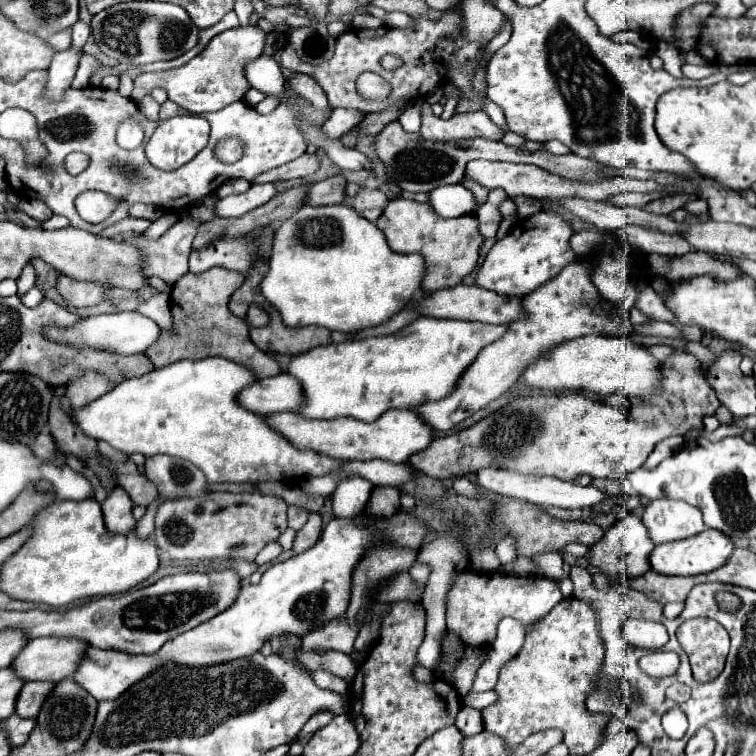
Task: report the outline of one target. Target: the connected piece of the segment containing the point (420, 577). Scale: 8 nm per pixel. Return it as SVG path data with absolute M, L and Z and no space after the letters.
M413 562L413 566L409 568L409 574L411 574L411 578L415 582L425 584L427 578L429 578L429 574L431 574L431 566L429 564L423 564L423 562Z

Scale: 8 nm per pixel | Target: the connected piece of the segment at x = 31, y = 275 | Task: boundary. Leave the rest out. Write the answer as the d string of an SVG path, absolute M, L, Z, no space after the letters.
M31 264L23 270L23 276L17 280L17 286L19 286L19 292L17 292L19 298L21 298L23 294L27 294L27 292L35 286L35 270L33 270Z

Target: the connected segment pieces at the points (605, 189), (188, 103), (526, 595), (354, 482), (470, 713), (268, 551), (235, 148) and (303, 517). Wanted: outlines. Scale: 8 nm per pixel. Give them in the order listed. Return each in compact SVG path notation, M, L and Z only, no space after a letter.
M471 160L467 164L465 170L465 178L473 180L489 190L493 188L503 188L509 198L515 198L517 194L525 194L525 196L533 196L539 200L563 200L563 198L589 198L589 200L605 200L611 198L615 194L621 192L653 192L653 190L673 190L679 192L673 186L661 186L655 180L631 180L631 178L623 178L623 176L615 176L615 178L607 178L603 182L595 182L595 184L579 184L579 182L567 182L567 178L559 178L555 174L547 174L545 170L539 170L537 166L531 164L511 164L511 162L489 162L489 160Z
M239 26L233 30L225 30L217 34L207 48L191 58L187 64L171 70L161 70L161 72L147 72L139 74L135 78L135 88L131 94L133 102L141 102L141 98L155 86L165 88L169 94L169 100L179 104L181 108L193 112L193 114L203 114L203 112L213 112L221 110L223 106L237 102L245 96L245 92L251 88L247 86L247 80L243 78L243 66L251 58L257 58L263 54L267 34L257 28L257 26Z
M463 572L457 574L451 590L447 592L446 625L447 629L459 634L467 646L489 646L495 640L497 624L505 616L513 616L523 622L523 626L531 626L539 618L551 612L563 600L557 580L549 580L545 576L529 574L513 576L509 574L475 574Z
M347 478L339 482L335 488L331 502L333 502L333 516L335 518L353 518L359 514L373 490L373 484L367 482L365 478Z
M462 706L459 714L457 714L455 726L457 726L465 736L473 736L473 734L481 732L481 730L483 730L481 712L468 706Z
M269 542L259 554L257 554L257 558L255 558L255 564L257 566L263 566L263 564L269 564L269 562L273 562L277 556L281 554L281 546L277 544L277 542Z
M225 138L215 148L215 156L221 162L237 162L243 156L243 142L237 138Z
M295 506L289 508L289 528L301 530L301 526L307 522L307 518L309 518L309 512L307 510L295 508Z

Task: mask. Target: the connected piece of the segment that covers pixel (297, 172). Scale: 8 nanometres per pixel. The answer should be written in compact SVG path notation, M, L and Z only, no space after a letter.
M303 154L299 158L295 158L293 162L287 162L275 170L271 170L271 174L261 174L259 182L279 182L279 180L293 180L293 178L305 178L311 176L319 170L319 160L315 156Z

